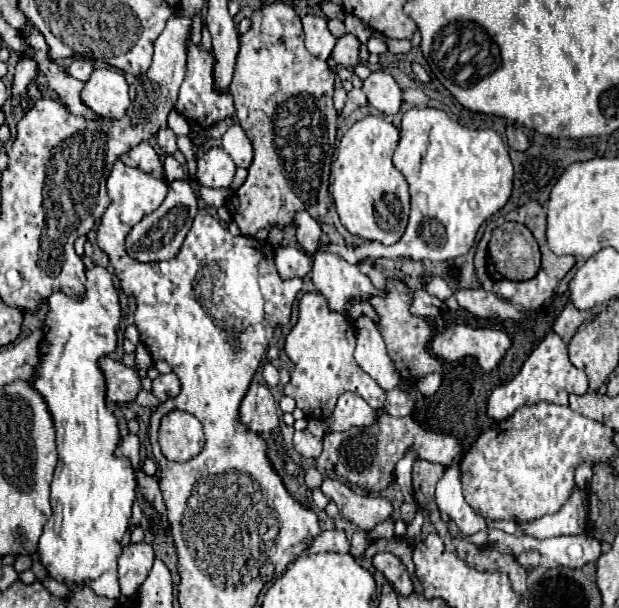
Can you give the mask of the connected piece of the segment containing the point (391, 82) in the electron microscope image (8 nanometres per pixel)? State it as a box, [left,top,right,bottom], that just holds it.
[363,72,401,114]

